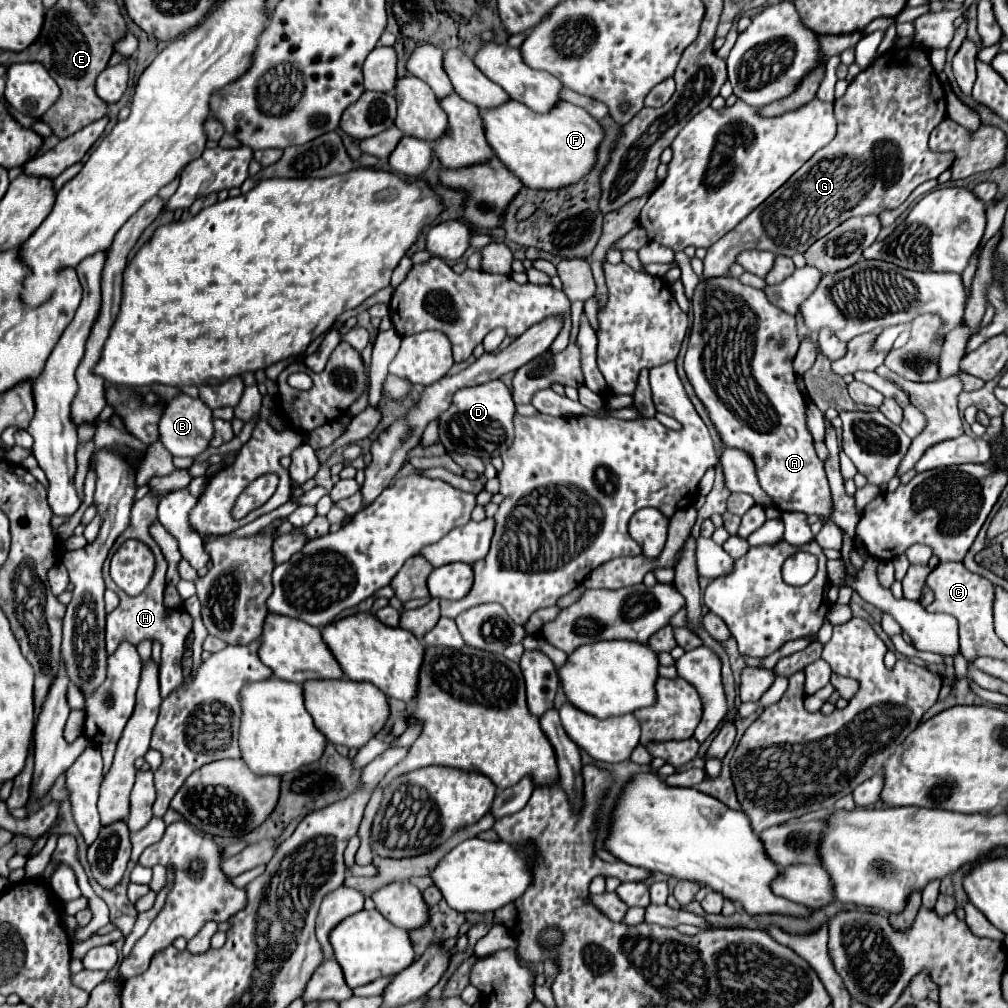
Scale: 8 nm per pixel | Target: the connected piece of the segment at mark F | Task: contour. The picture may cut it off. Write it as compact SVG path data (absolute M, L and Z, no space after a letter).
M510 99L502 107L486 111L482 117L488 143L496 157L530 189L552 191L576 185L594 169L598 147L604 141L602 125L586 109L568 101L560 101L554 111L542 115Z

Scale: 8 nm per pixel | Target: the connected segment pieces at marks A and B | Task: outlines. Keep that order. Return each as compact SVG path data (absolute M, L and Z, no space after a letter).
M712 277L712 279L702 279L696 289L694 289L694 295L692 295L692 327L690 327L690 335L688 335L688 351L686 351L686 357L684 357L684 371L698 395L698 399L704 403L708 415L710 415L710 421L712 425L716 427L718 431L718 437L722 439L722 443L726 447L740 447L744 449L746 453L754 455L754 463L756 463L756 469L758 469L758 479L760 479L760 485L762 489L772 497L774 505L781 512L804 512L807 515L818 515L823 523L822 531L816 536L817 543L821 548L834 548L841 550L842 548L842 534L840 528L830 519L828 519L828 513L832 508L831 492L826 479L826 473L824 473L824 463L818 459L816 451L814 451L814 445L812 445L812 435L808 433L806 429L806 423L804 423L804 395L798 391L796 387L796 375L794 375L794 369L792 369L792 359L798 351L798 345L800 345L800 339L796 337L796 317L794 315L788 315L784 313L782 309L770 305L770 301L766 301L766 295L762 289L754 289L754 287L748 287L748 285L742 285L738 279L734 277Z
M178 395L170 405L166 405L164 415L158 423L158 441L174 455L174 457L196 457L210 447L210 439L214 435L212 427L212 411L200 401L188 395Z

